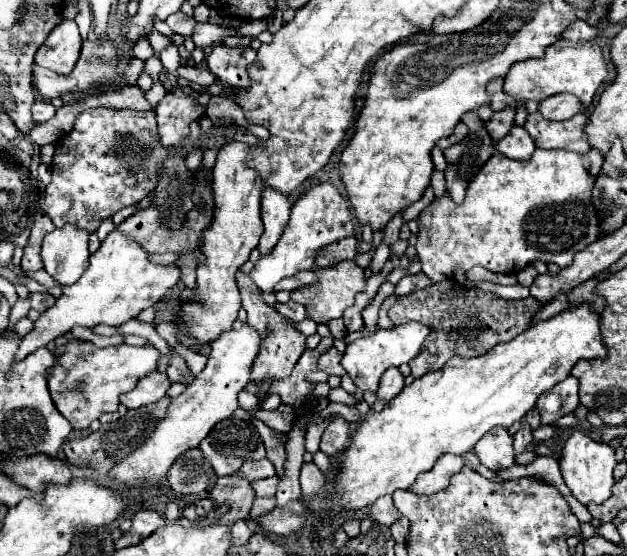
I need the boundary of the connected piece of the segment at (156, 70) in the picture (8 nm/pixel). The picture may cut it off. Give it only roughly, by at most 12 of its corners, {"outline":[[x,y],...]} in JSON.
{"outline":[[157,56],[150,57],[144,71],[158,82],[163,65]]}

